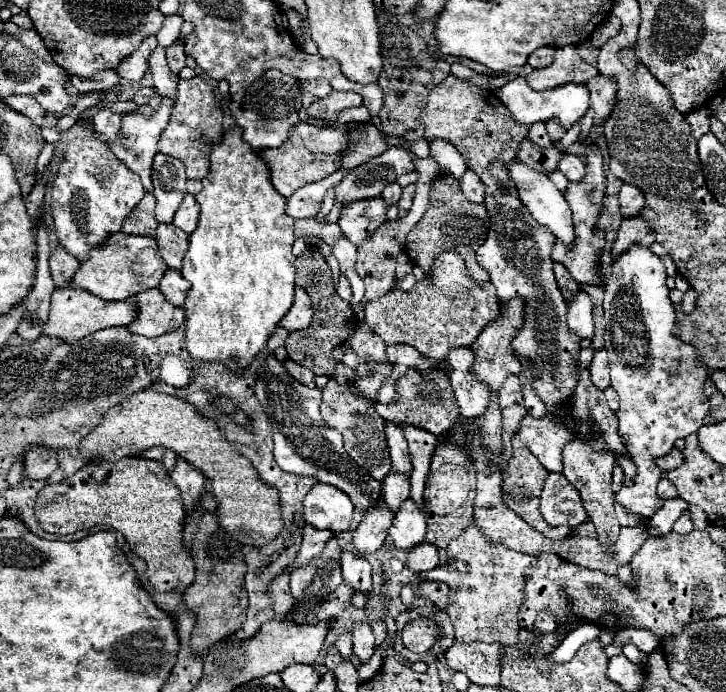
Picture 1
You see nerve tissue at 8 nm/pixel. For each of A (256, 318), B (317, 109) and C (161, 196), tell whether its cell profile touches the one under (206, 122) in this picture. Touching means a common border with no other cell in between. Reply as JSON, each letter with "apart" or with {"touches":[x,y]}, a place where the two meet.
{"A":{"touches":[208,155]},"B":"apart","C":{"touches":[178,159]}}

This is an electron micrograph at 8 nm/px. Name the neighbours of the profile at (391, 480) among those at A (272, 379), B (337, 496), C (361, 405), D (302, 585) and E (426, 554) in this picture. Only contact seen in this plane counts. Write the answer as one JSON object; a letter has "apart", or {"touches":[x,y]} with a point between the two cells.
{"A":{"touches":[380,490]},"B":"apart","C":{"touches":[385,475]},"D":"apart","E":"apart"}

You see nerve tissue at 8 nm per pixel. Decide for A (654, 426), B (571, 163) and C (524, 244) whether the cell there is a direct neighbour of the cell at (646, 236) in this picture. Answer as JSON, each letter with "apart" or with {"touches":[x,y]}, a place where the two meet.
{"A":{"touches":[629,246]},"B":"apart","C":"apart"}

